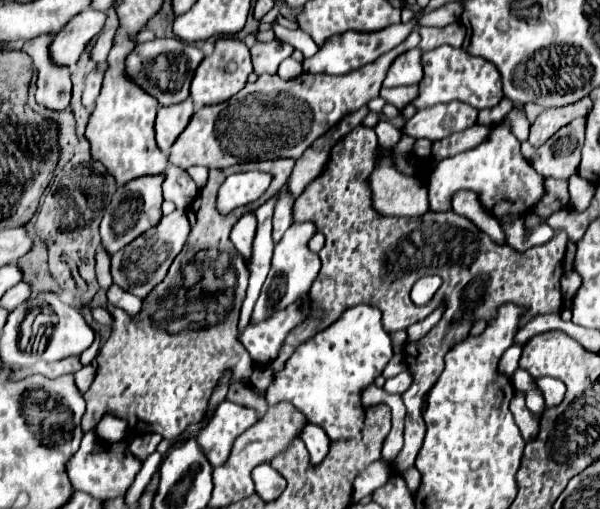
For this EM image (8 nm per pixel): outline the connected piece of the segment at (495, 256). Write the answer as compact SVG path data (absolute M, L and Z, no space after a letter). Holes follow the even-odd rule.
M357 126L355 130L351 130L333 148L331 160L329 160L325 172L315 182L311 182L305 188L305 192L301 194L301 198L297 198L293 204L293 222L313 222L317 226L317 232L321 232L325 236L325 246L319 252L323 266L321 266L317 280L313 282L313 286L309 290L309 298L313 302L311 316L307 318L307 322L303 322L301 326L291 330L291 334L285 338L285 342L279 350L279 356L271 362L271 368L275 372L279 372L285 364L285 360L295 352L295 348L301 342L305 342L307 338L317 334L317 330L323 330L325 326L333 324L343 314L345 308L351 308L355 304L369 304L369 306L381 308L385 330L395 332L395 330L405 330L413 322L423 320L441 302L445 302L445 314L439 320L439 324L435 328L431 328L431 332L427 336L423 336L421 340L407 346L407 364L409 364L407 368L413 374L413 384L403 392L403 402L407 406L405 446L399 452L399 456L395 458L395 470L401 474L409 466L413 466L415 456L419 454L419 450L423 446L423 438L425 438L425 420L421 416L423 396L429 392L429 388L441 376L441 372L445 368L443 358L449 352L449 348L453 348L457 342L463 342L469 336L473 322L475 320L489 322L491 318L497 316L497 310L501 308L501 304L509 304L509 302L525 308L523 318L521 318L523 326L539 314L559 314L561 312L561 304L563 304L561 276L565 272L561 264L563 264L563 256L565 256L567 234L563 230L559 230L551 242L547 242L543 246L533 246L531 250L525 250L525 252L517 252L517 250L511 250L511 246L497 246L493 240L471 240L471 236L475 234L475 226L455 212L427 212L421 218L409 218L409 220L379 216L371 206L371 192L367 186L367 176L373 170L375 146L377 146L377 136L375 136L373 128ZM431 274L439 274L443 284L435 292L435 296L431 298L429 304L417 306L409 296L411 288L419 278L431 276Z

